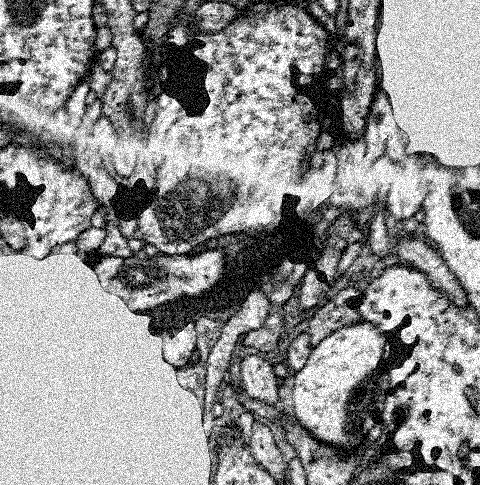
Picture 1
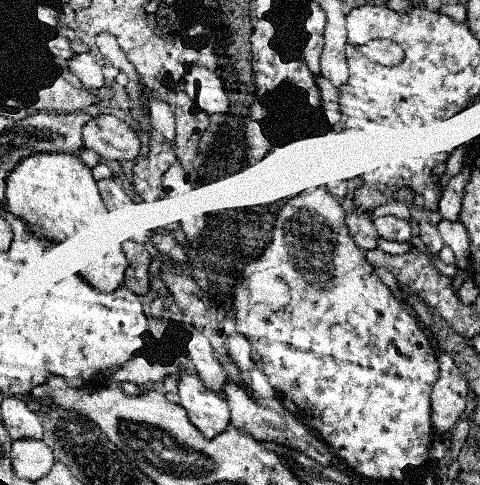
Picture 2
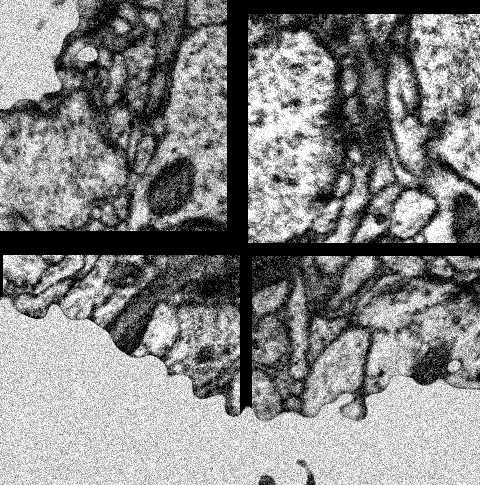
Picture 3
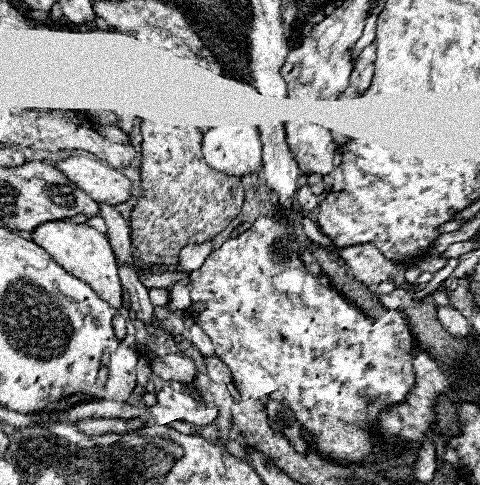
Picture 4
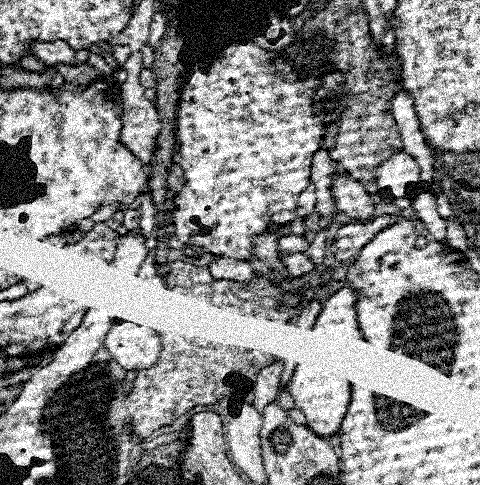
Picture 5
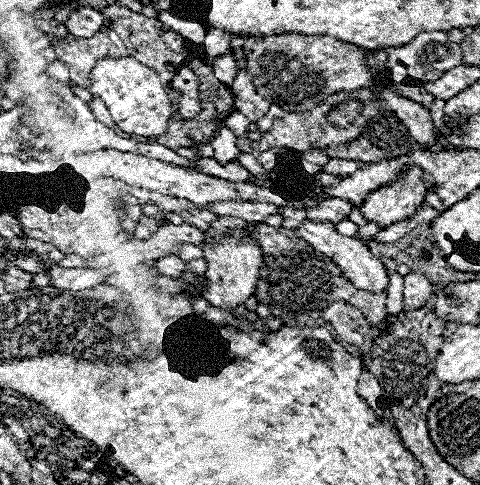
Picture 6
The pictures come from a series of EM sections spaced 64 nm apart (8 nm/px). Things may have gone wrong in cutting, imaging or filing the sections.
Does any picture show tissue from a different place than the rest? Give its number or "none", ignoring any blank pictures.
6

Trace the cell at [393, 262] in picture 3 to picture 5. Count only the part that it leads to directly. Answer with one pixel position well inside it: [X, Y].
[350, 197]

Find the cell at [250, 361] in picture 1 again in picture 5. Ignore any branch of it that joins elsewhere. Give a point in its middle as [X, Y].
[242, 429]

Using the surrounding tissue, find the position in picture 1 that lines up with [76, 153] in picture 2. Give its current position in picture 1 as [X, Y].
[291, 399]

